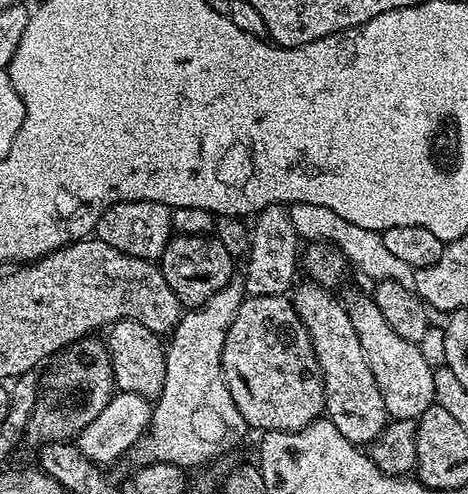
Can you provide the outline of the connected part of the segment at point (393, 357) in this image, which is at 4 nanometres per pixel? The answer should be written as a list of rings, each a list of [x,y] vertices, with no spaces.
[[[352,291],[348,299],[343,300],[343,304],[348,310],[350,325],[354,325],[354,333],[358,333],[362,353],[366,353],[366,361],[374,373],[374,381],[382,393],[389,416],[392,419],[419,420],[423,411],[433,406],[436,398],[434,367],[428,364],[427,357],[420,352],[421,348],[417,344],[406,341],[406,337],[398,337],[398,333],[390,329],[390,324],[386,317],[382,317],[371,294]]]

